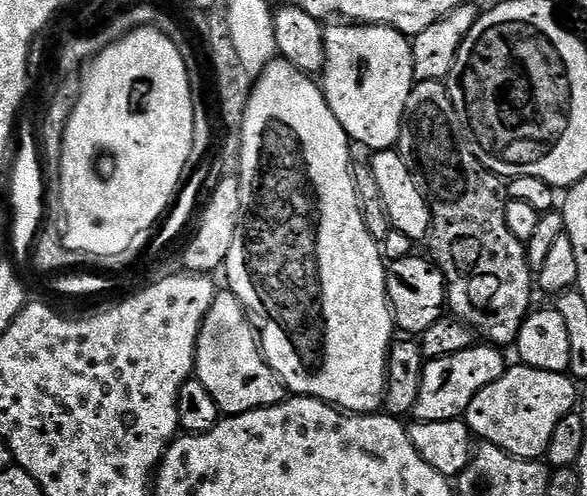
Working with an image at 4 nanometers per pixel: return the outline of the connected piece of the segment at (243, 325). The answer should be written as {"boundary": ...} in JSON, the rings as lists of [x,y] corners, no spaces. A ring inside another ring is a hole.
{"boundary":[[[229,289],[220,290],[213,305],[209,305],[209,313],[205,313],[195,346],[193,375],[201,381],[201,385],[205,385],[205,389],[209,389],[209,397],[213,397],[224,416],[272,407],[289,395],[279,374],[267,364],[267,358],[263,356],[251,316]]]}

